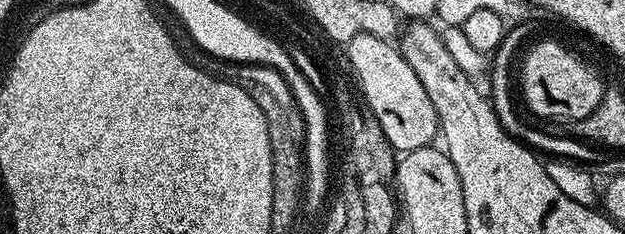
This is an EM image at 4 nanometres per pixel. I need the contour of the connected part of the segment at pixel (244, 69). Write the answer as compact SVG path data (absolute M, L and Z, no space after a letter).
M169 24L167 31L169 36L172 37L176 51L180 53L180 57L184 58L184 61L187 61L188 65L206 71L220 80L226 80L230 84L236 84L260 107L260 111L264 113L264 119L267 122L268 145L271 145L272 149L274 147L286 147L286 139L294 139L296 133L302 133L305 123L303 123L301 113L295 103L295 97L291 93L290 86L287 85L278 71L272 70L271 67L262 63L259 63L259 65L252 64L252 61L238 63L209 55L206 50L186 34L185 28L179 24Z

